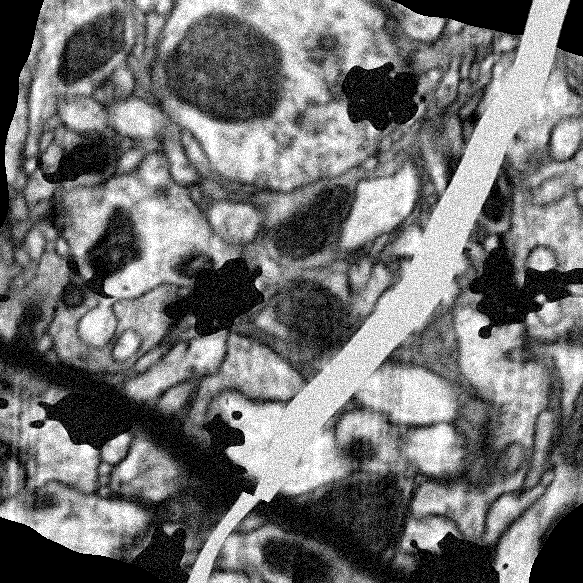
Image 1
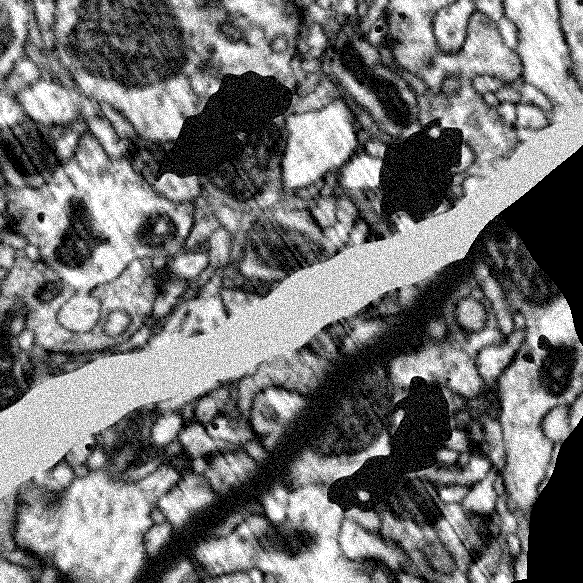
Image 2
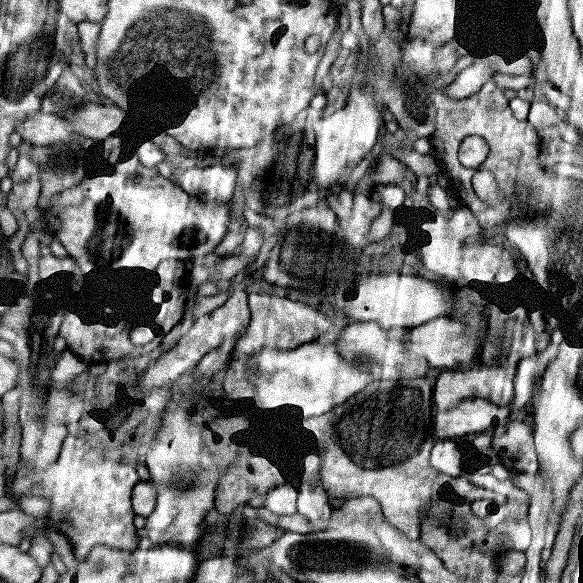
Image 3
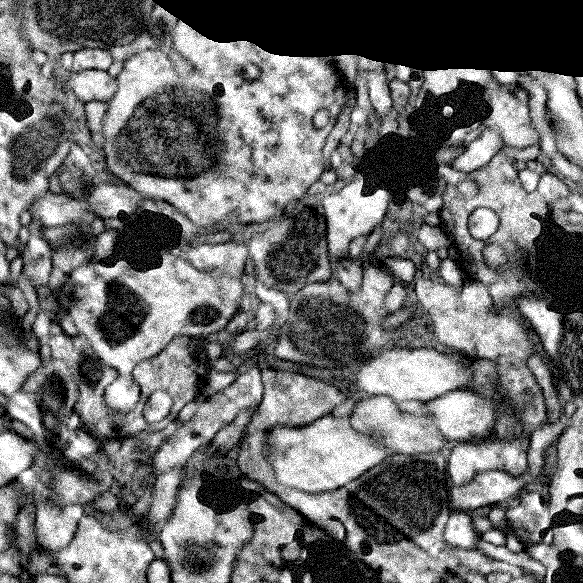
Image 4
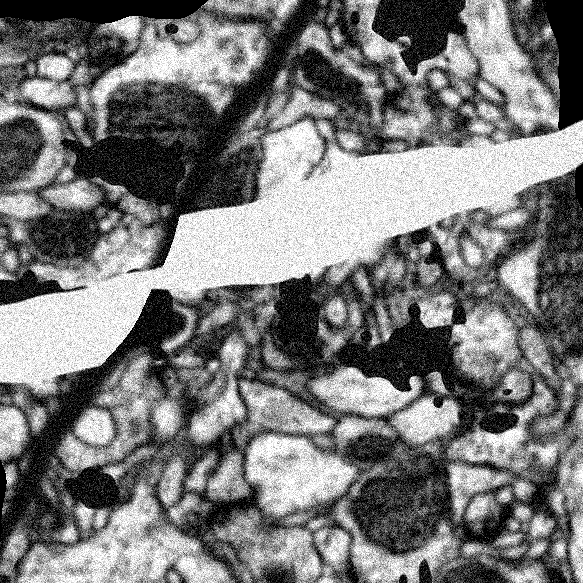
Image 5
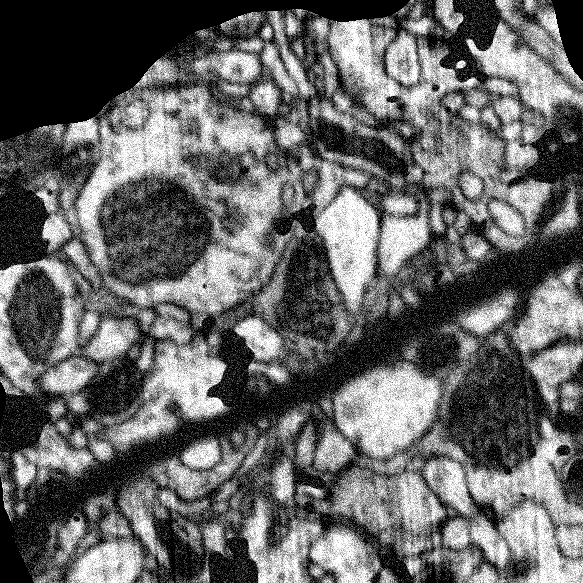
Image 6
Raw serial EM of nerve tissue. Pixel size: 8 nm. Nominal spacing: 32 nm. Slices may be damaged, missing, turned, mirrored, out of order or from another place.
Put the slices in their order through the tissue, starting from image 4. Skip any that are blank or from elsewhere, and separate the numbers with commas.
4, 3, 1, 2, 6, 5

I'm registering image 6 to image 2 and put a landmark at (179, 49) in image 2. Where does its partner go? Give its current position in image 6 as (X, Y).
(200, 219)

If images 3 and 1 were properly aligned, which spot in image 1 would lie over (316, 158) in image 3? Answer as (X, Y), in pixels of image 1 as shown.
(349, 218)

